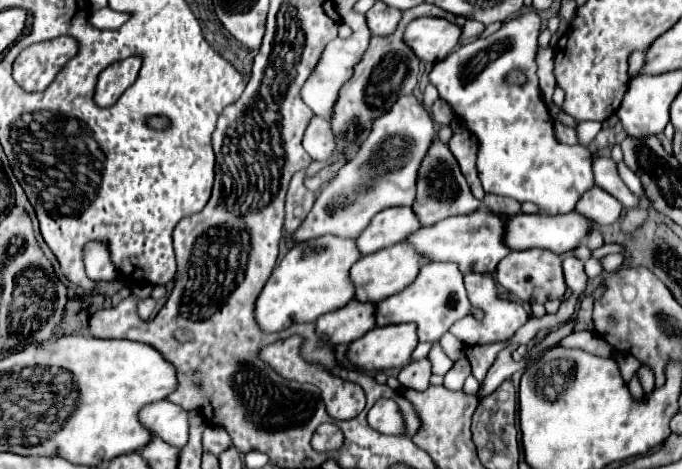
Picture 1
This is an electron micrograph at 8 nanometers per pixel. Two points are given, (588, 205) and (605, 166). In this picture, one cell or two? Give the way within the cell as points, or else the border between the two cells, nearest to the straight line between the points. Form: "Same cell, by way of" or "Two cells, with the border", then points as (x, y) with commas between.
Two cells, with the border (595, 186), (606, 189), (611, 193), (615, 199), (621, 202), (625, 211)

